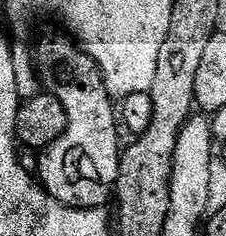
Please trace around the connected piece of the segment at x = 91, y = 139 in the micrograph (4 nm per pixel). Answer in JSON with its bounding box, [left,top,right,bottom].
[33,38,120,210]

